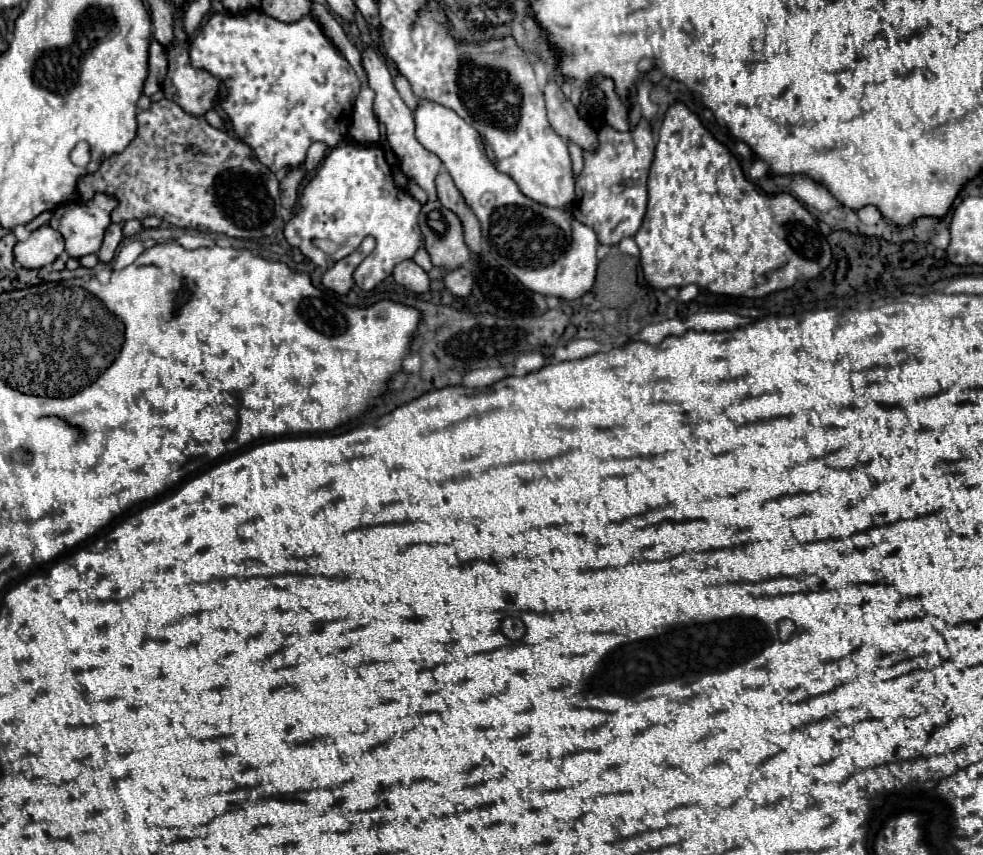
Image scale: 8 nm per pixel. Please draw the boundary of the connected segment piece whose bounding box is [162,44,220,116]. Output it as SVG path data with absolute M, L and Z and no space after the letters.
M176 44L168 48L168 76L162 84L162 92L168 100L174 100L186 112L202 116L218 98L220 82L206 70L194 70L186 46Z

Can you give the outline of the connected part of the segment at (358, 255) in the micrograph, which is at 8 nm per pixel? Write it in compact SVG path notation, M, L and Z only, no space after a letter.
M370 236L364 238L364 242L360 244L360 248L354 254L338 260L332 268L328 268L328 272L322 276L322 286L340 294L340 296L348 294L350 288L354 286L352 274L354 274L356 266L374 250L374 246L376 246L374 238L370 238Z

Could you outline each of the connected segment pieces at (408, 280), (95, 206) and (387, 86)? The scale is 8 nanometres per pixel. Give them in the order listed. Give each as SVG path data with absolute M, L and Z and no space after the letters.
M406 260L394 268L394 280L414 294L426 294L430 290L428 274L414 264L414 260Z
M104 192L94 194L94 198L90 198L86 202L68 202L68 204L58 206L54 210L52 220L50 220L50 226L64 236L66 254L72 256L72 258L82 258L86 254L96 254L98 248L102 246L104 232L112 222L110 214L116 206L118 206L118 198L114 194L104 194Z
M366 48L366 50L362 52L362 64L364 64L364 70L368 72L368 84L370 84L370 88L372 88L374 94L376 94L376 96L374 96L374 114L376 114L376 118L378 118L380 122L386 124L388 142L390 142L394 154L396 154L398 160L400 160L402 172L404 172L408 178L416 180L416 184L426 190L426 194L428 194L430 200L436 200L436 198L438 198L438 194L436 194L436 176L438 176L440 170L442 170L442 160L440 160L436 154L428 152L428 150L416 140L416 136L414 136L414 128L416 128L416 124L414 124L414 114L412 114L410 108L404 104L404 100L398 96L398 90L394 88L394 80L392 80L392 76L390 76L384 60L378 58L378 54L376 54L374 50Z

